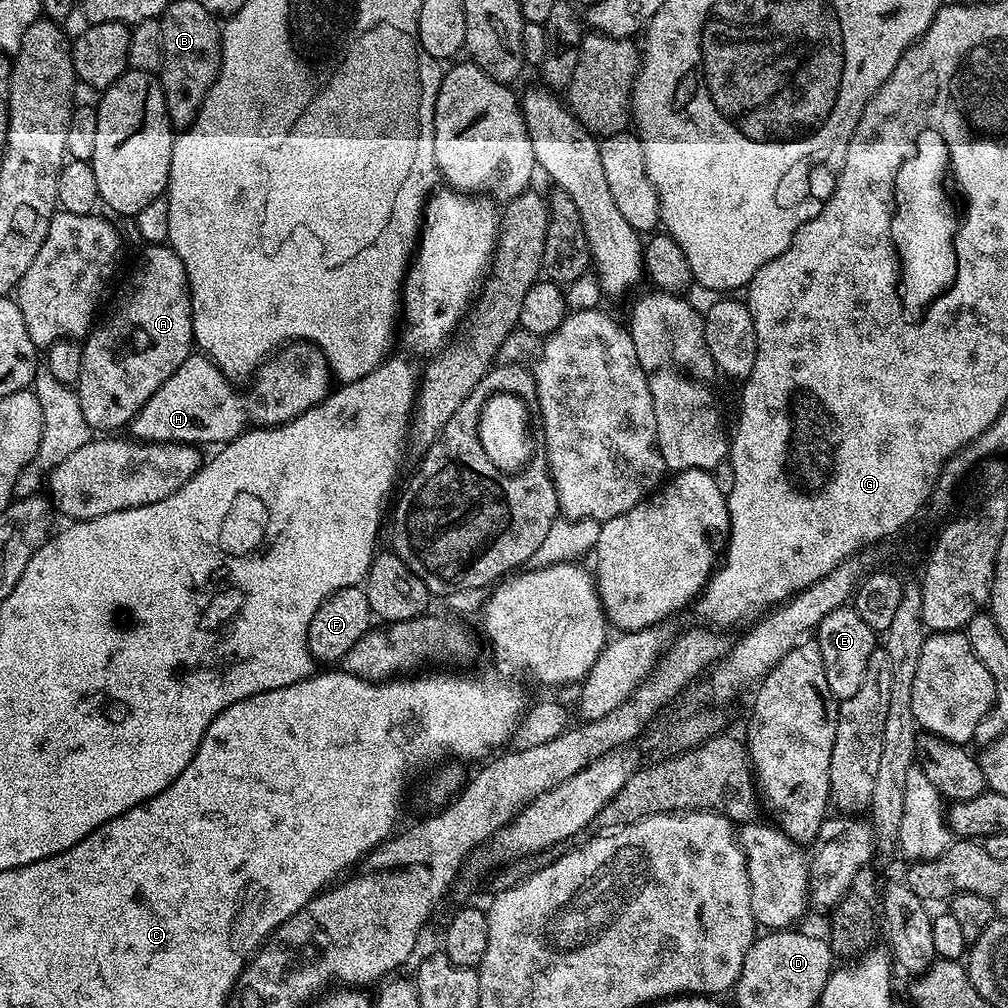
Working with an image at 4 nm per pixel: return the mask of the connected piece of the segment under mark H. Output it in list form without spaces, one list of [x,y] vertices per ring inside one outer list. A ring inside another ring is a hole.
[[[293,342],[261,364],[251,384],[252,389],[239,396],[228,377],[207,355],[190,355],[161,388],[154,390],[146,406],[138,410],[130,425],[131,435],[146,444],[223,446],[248,431],[251,424],[275,428],[306,414],[306,410],[328,399],[334,377],[321,348],[307,342]]]

